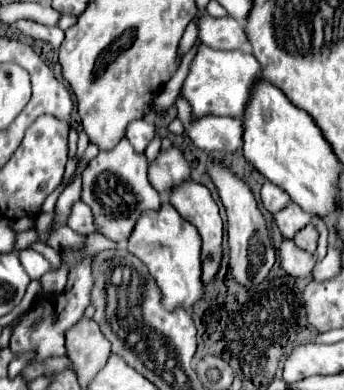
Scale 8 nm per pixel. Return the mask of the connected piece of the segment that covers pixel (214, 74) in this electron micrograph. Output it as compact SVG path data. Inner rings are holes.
M201 43L181 87L181 97L191 107L191 121L201 121L207 115L227 115L239 119L245 109L245 101L249 99L249 89L259 75L261 65L251 53L217 51Z

